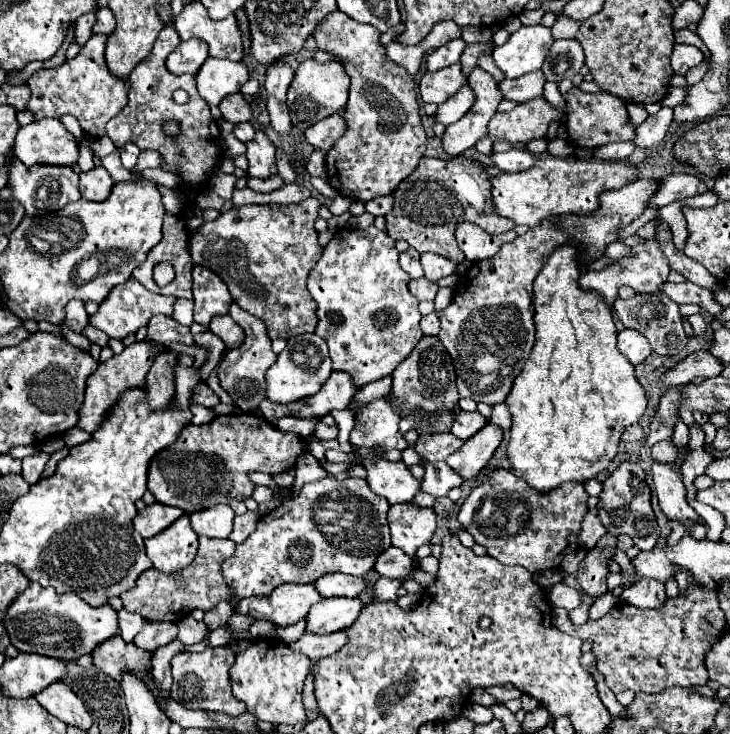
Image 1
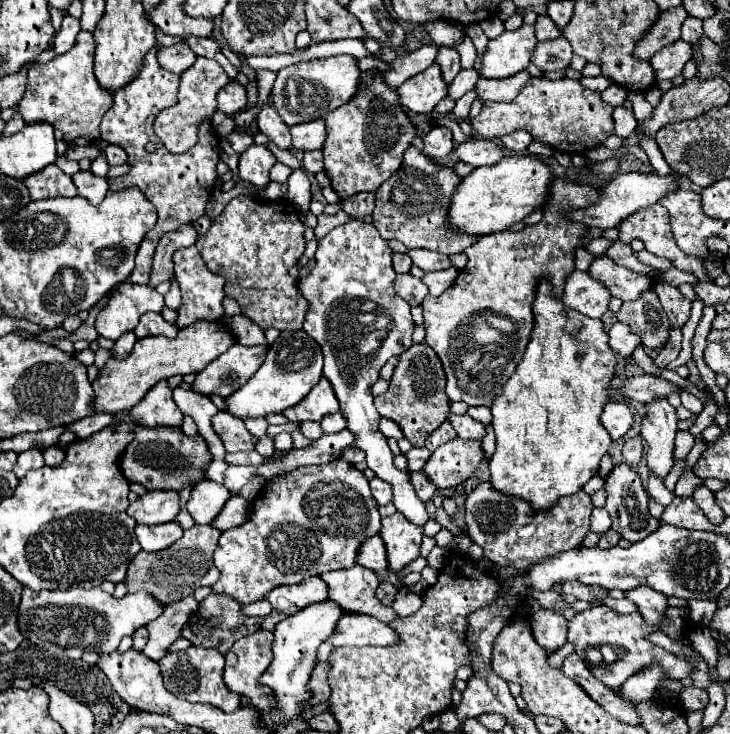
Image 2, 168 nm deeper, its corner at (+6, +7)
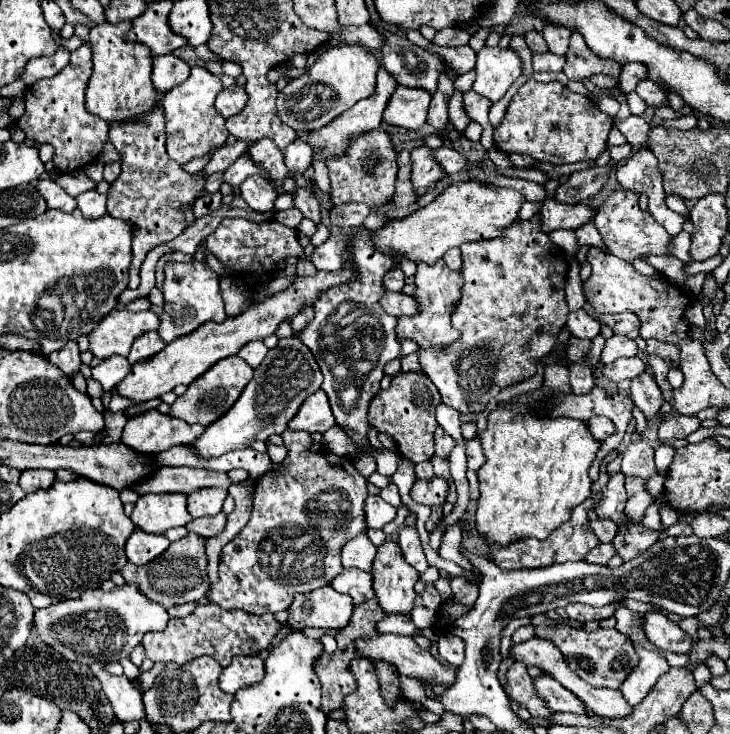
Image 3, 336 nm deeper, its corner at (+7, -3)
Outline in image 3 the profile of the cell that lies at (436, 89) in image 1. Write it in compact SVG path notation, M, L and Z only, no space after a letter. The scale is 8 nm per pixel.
M397 86L383 112L383 122L407 130L419 130L425 126L429 102L431 102L429 92L421 88L411 90Z

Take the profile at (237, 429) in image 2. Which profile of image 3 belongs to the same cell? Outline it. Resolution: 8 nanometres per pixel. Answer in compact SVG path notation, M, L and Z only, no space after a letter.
M157 410L129 418L121 442L137 454L159 454L171 446L189 444L195 436L201 436L205 428L185 424L183 420L171 418Z

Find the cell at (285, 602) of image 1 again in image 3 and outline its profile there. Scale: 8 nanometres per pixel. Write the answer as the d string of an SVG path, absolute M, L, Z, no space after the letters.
M331 586L317 588L313 592L295 596L291 608L289 608L289 626L293 630L303 630L307 626L311 628L325 628L325 630L341 630L349 624L353 616L353 600L347 594L335 592Z

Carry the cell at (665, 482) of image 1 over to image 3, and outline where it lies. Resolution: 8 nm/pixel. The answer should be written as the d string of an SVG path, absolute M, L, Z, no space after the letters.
M643 372L641 376L631 380L631 398L641 408L641 412L647 416L647 420L655 418L663 404L661 390L649 372Z

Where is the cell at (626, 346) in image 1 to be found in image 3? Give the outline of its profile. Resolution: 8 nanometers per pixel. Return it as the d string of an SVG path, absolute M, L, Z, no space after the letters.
M613 336L607 340L605 348L603 348L603 354L601 354L601 362L603 364L609 364L621 356L637 356L637 344L635 340L629 340L625 336Z

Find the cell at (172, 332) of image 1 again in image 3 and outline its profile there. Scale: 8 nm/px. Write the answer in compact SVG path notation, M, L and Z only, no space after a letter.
M147 332L145 336L139 336L133 342L127 360L129 360L129 364L137 364L137 362L143 362L143 360L155 356L163 348L165 348L165 342L157 336L157 332Z

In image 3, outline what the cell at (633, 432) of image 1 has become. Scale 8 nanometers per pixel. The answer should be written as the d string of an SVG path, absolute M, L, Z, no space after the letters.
M593 416L593 418L587 420L587 424L589 424L589 432L591 432L597 440L605 440L607 436L611 436L611 434L615 432L613 422L611 422L609 418L605 418L605 416Z

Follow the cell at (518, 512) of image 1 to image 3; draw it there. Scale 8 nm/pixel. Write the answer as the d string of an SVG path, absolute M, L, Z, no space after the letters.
M601 472L599 480L593 484L593 494L589 500L585 500L585 504L579 504L575 510L573 510L573 516L569 520L569 524L563 524L561 528L557 528L557 532L553 532L553 536L549 536L549 540L521 540L517 544L509 544L509 548L491 548L491 554L493 554L493 562L501 568L507 568L507 570L519 570L519 568L545 568L545 566L551 566L551 564L561 564L561 562L575 562L575 560L583 560L585 554L595 548L599 544L597 536L589 530L587 526L587 510L591 508L591 500L595 496L595 492L603 490L603 486L607 484L609 476L605 472Z

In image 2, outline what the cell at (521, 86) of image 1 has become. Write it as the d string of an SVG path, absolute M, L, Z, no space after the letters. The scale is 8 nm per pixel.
M522 70L510 78L480 78L476 84L476 92L478 98L488 102L512 102L520 90L526 86L526 82L530 80L530 72Z

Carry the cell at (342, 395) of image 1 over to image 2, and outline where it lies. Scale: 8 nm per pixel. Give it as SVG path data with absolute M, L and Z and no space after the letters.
M320 378L320 382L310 390L310 394L306 394L306 398L302 398L302 402L298 402L298 406L292 406L284 412L284 416L288 420L296 420L296 422L304 422L304 420L316 420L320 422L322 416L336 412L338 406L338 398L328 382L328 378Z

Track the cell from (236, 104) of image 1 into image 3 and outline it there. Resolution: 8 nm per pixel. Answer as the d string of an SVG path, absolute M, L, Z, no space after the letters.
M237 84L223 88L215 100L215 108L223 118L239 114L245 108L245 104L247 104L247 92Z

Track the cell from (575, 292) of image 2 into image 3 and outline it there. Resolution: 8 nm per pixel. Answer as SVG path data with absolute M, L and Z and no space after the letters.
M585 310L571 312L567 318L567 326L573 336L583 340L593 340L601 332L601 324L597 324L597 320L591 320L591 316Z

